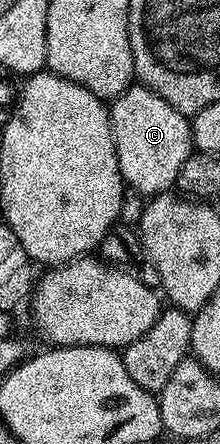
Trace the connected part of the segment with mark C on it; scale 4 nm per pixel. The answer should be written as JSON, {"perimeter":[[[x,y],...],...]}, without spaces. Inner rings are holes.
{"perimeter":[[[141,83],[131,84],[130,88],[125,89],[119,97],[113,98],[109,110],[116,159],[123,182],[129,188],[131,185],[136,192],[143,193],[143,198],[146,199],[173,190],[180,175],[180,167],[184,167],[184,159],[188,159],[190,154],[195,152],[191,122],[183,113],[176,111],[172,103],[160,99],[160,95],[156,95]]]}

